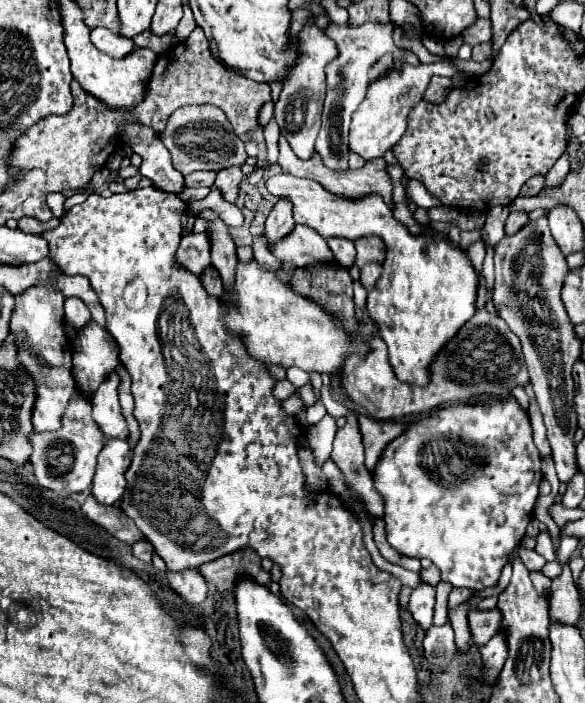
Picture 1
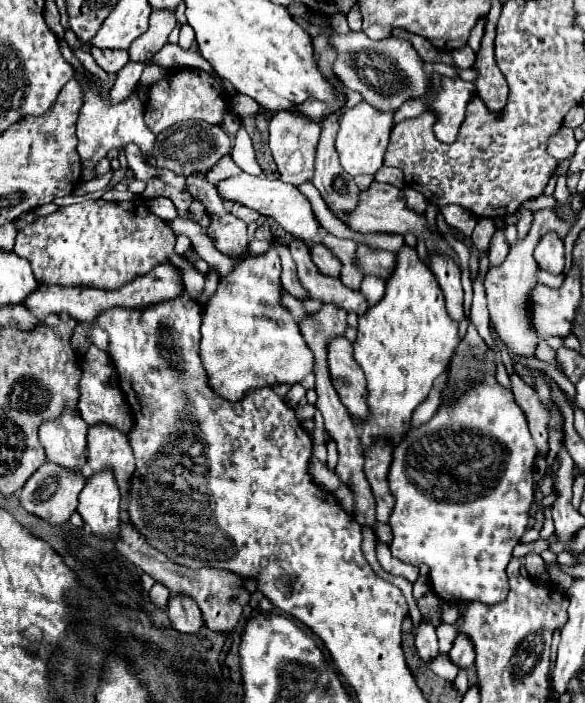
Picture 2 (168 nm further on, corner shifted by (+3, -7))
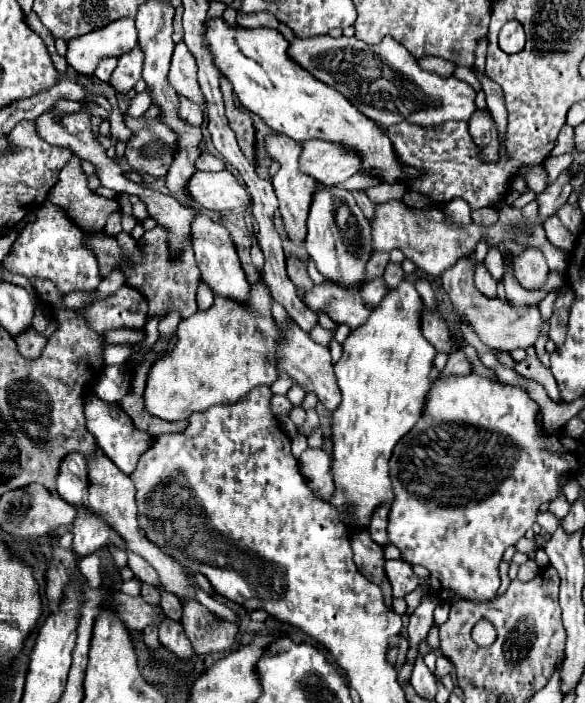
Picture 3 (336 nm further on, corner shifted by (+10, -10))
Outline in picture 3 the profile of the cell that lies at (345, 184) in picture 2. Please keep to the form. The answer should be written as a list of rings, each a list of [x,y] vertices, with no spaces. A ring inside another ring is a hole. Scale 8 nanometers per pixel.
[[[323,185],[323,189],[319,189],[313,195],[313,203],[307,219],[305,247],[309,255],[315,259],[317,269],[329,281],[339,283],[343,287],[363,281],[365,263],[373,253],[371,227],[369,227],[369,219],[363,215],[359,205],[355,203],[355,197],[351,195],[351,191],[339,189],[333,185],[331,187]]]

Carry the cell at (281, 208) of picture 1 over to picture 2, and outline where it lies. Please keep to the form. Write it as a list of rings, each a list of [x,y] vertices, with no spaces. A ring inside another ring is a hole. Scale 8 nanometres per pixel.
[[[270,248],[266,256],[248,256],[234,266],[234,270],[220,280],[216,294],[210,298],[202,312],[202,328],[200,328],[200,360],[204,372],[208,376],[208,386],[222,396],[224,400],[238,402],[248,392],[274,386],[274,384],[296,384],[314,368],[314,358],[304,338],[300,336],[298,324],[292,320],[292,314],[280,302],[282,286],[280,286],[280,258],[276,256],[276,248]],[[256,298],[262,298],[266,304],[256,304]]]

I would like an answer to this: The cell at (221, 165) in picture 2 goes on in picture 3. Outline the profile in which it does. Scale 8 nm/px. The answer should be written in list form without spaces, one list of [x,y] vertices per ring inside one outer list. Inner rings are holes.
[[[201,153],[201,157],[197,159],[195,167],[197,167],[197,171],[213,171],[213,173],[215,173],[215,171],[225,171],[225,169],[227,169],[225,161],[223,161],[221,157],[211,155],[211,153]]]

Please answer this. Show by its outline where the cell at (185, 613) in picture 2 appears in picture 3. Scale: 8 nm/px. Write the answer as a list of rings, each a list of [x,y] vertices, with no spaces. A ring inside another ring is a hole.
[[[163,619],[163,623],[159,625],[159,641],[181,659],[193,655],[193,645],[189,643],[189,637],[185,635],[183,625],[179,621]]]

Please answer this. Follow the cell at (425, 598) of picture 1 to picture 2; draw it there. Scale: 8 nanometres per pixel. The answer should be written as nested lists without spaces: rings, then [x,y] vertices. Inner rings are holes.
[[[422,622],[416,634],[416,650],[418,656],[424,660],[424,664],[428,664],[430,660],[434,660],[438,656],[438,638],[436,638],[436,630],[428,624]]]

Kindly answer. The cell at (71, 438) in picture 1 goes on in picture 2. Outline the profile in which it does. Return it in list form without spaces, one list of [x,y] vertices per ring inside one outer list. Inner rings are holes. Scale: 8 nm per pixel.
[[[46,462],[28,478],[24,488],[18,492],[18,500],[26,512],[56,526],[68,522],[72,512],[76,512],[78,494],[82,492],[82,488],[84,488],[84,476],[72,476],[70,472],[60,472],[56,464]]]

